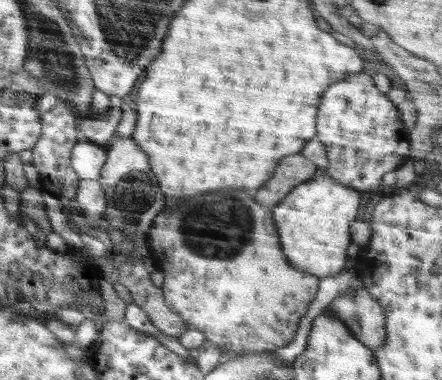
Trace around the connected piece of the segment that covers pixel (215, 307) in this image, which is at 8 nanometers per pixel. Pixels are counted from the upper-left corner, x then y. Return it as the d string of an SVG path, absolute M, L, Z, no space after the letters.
M220 189L220 191L210 191L210 193L204 193L198 197L186 197L182 201L176 201L170 209L163 209L154 217L148 232L148 239L150 239L149 258L153 259L157 271L164 274L164 286L161 291L166 307L182 317L182 320L189 326L199 329L205 335L205 340L214 344L225 356L236 353L268 353L274 349L285 347L295 337L301 318L306 315L310 303L319 291L320 278L290 266L286 254L282 252L280 236L278 236L271 208L262 209L262 206L258 205L244 189Z

